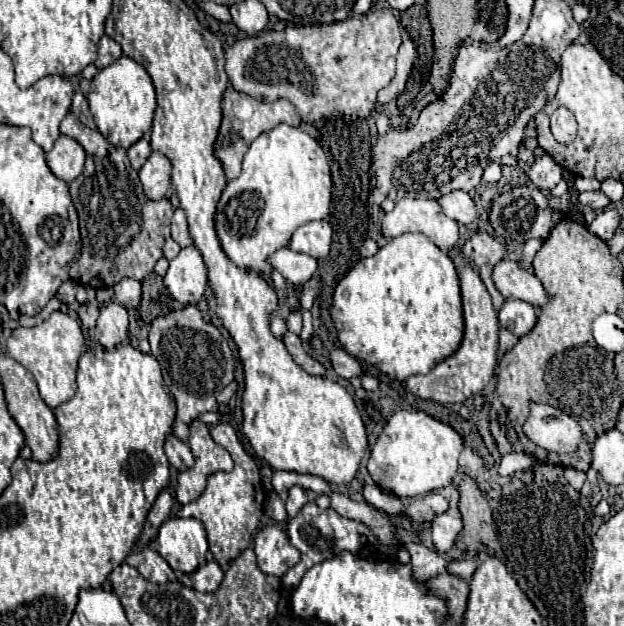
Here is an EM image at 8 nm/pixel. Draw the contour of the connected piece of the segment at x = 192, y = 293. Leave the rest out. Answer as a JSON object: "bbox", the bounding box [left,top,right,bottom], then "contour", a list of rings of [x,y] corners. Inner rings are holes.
{"bbox":[165,246,207,304],"contour":[[[195,246],[183,248],[175,260],[169,262],[165,274],[169,294],[181,304],[197,304],[207,290],[207,268],[201,252]]]}

